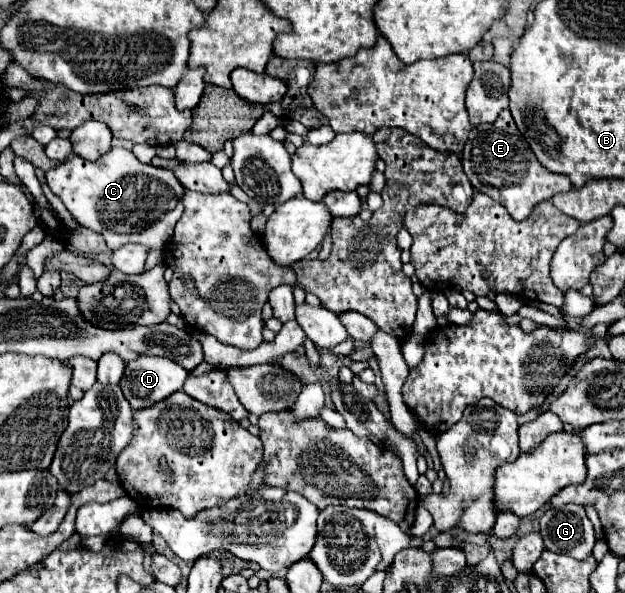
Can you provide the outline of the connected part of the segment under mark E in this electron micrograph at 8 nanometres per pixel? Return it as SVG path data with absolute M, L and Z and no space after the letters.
M503 110L503 114L499 114L493 124L479 124L471 130L469 140L461 152L461 164L471 186L503 204L513 220L525 220L535 204L573 188L567 176L553 174L539 164L525 138L519 134L509 110Z

